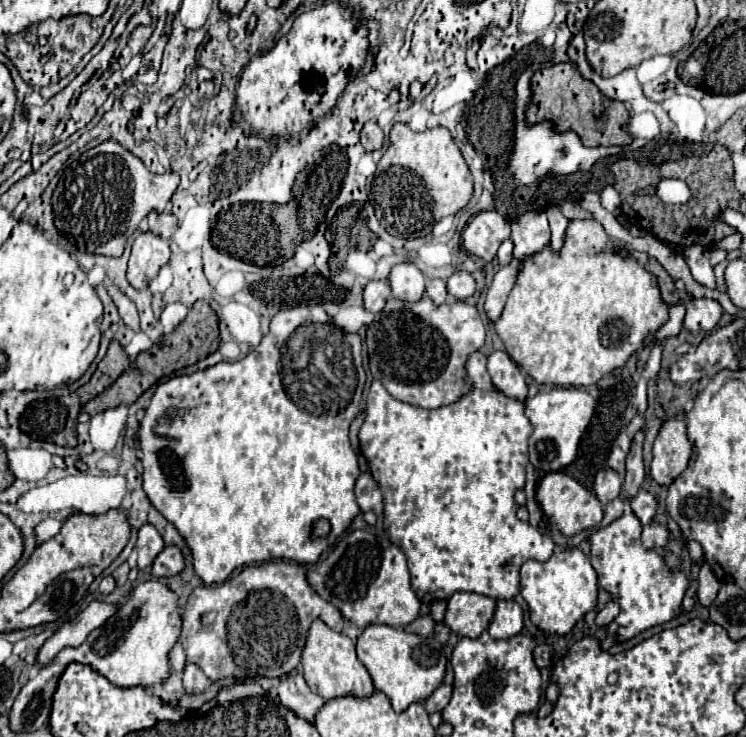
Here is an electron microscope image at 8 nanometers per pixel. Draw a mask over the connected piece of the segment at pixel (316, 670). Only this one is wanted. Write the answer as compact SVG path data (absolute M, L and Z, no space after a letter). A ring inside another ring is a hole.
M314 619L312 627L308 629L308 637L306 637L306 645L304 645L300 663L302 663L302 671L304 671L304 679L306 679L308 687L312 691L316 691L324 699L342 697L342 695L366 697L366 695L370 695L374 691L370 673L358 661L352 639L342 635L342 633L332 631L320 619Z

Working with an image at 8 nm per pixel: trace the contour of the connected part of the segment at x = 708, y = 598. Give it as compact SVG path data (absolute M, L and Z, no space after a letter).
M702 563L700 567L700 589L698 589L698 601L702 607L710 607L712 601L716 599L718 595L718 589L720 589L720 581L714 577L714 573L710 571L708 563Z

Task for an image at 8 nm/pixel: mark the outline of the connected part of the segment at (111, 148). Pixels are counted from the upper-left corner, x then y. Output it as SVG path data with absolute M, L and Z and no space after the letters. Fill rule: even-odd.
M106 141L66 163L58 187L52 195L56 227L80 251L120 257L124 253L128 237L138 229L140 221L150 211L160 213L166 209L166 203L174 195L178 183L180 175L176 175L176 171L166 171L162 175L150 173L144 167L144 163L130 151L126 151L120 143ZM130 183L132 183L132 205L128 203Z

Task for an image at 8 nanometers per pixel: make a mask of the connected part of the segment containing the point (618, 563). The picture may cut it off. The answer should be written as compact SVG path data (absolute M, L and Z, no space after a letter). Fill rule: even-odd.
M624 511L618 519L614 519L608 527L602 527L598 531L594 531L590 535L590 563L598 573L598 585L610 593L612 599L618 601L620 605L620 613L614 617L612 623L608 623L608 635L616 639L616 643L628 641L636 635L640 635L642 631L654 627L654 625L662 625L672 621L674 617L678 617L684 609L682 609L682 599L684 593L688 589L688 577L678 571L678 569L670 569L666 565L666 561L662 559L662 555L658 555L656 551L648 551L644 549L641 543L642 525L639 519L632 511Z

